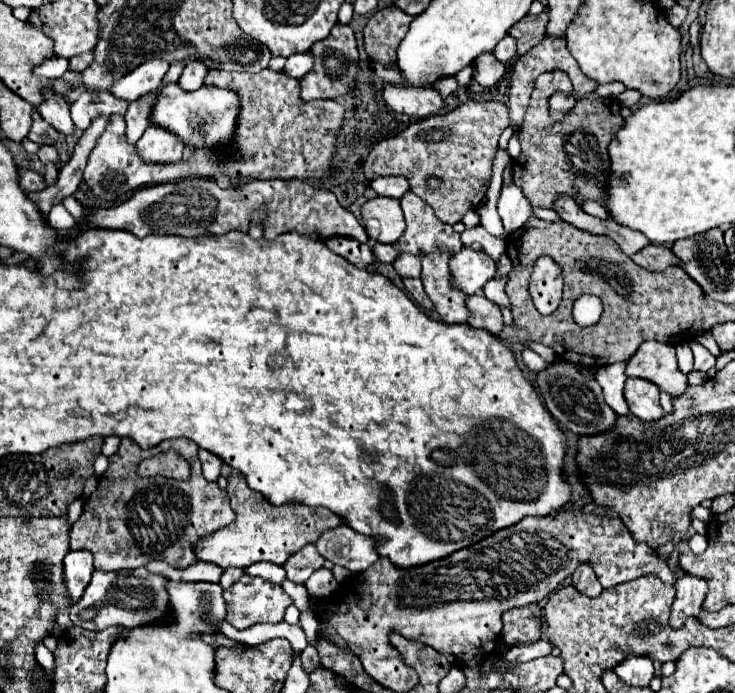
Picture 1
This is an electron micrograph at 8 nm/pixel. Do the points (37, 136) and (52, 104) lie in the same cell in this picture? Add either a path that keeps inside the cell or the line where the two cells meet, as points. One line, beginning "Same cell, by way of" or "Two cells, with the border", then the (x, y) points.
Two cells, with the border (34, 112), (42, 115), (43, 119), (55, 127), (60, 134)

